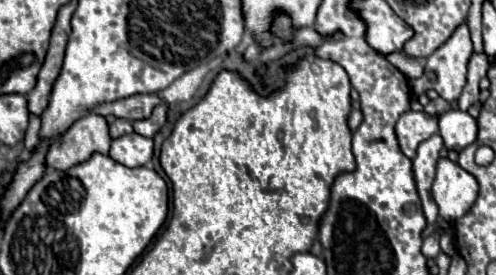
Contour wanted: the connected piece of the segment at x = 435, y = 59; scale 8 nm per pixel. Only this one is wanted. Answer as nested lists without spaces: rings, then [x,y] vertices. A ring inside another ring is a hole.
[[[464,21],[462,25],[458,25],[458,29],[452,33],[452,37],[426,59],[424,73],[422,73],[422,77],[410,81],[410,91],[414,93],[414,97],[420,97],[428,89],[434,89],[446,101],[456,101],[462,93],[462,87],[466,85],[466,65],[468,65],[470,57],[472,57],[472,39],[470,39],[468,23]]]

